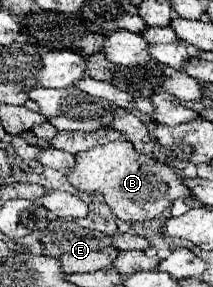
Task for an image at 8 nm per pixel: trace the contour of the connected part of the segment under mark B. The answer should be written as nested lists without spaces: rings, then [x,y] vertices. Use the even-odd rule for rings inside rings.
[[[108,142],[86,152],[78,152],[74,158],[74,168],[66,172],[68,182],[80,192],[102,194],[104,202],[120,220],[152,220],[158,218],[176,198],[192,198],[190,190],[182,184],[180,174],[150,156],[138,154],[130,142]]]

